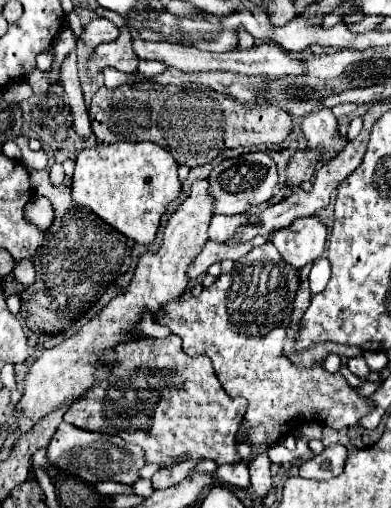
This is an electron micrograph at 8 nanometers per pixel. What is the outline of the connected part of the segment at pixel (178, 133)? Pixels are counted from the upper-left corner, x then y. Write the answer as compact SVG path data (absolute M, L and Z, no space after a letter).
M141 81L117 89L101 87L91 101L89 117L99 145L151 141L167 149L179 165L187 167L207 165L225 149L249 145L279 147L293 131L291 115L279 107L245 107L229 95L191 83L177 87Z

